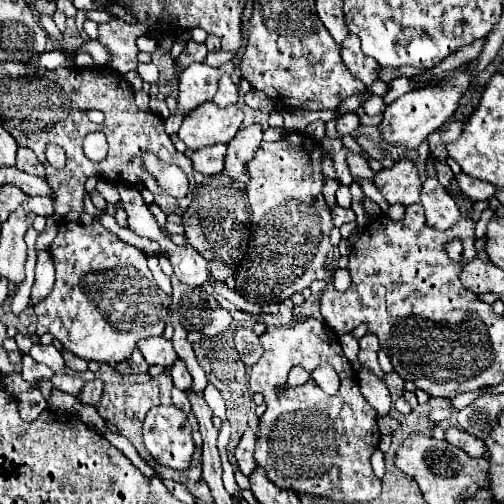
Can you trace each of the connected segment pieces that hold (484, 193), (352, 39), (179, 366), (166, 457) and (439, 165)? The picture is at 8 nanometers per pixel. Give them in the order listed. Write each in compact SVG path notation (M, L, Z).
M463 172L457 176L457 184L463 190L463 194L469 196L469 198L473 198L475 202L477 200L489 200L495 194L495 186L493 184L483 182L483 180L477 180L477 178L467 176Z
M347 36L347 40L341 44L341 58L345 62L345 66L349 68L349 72L359 78L361 82L365 82L367 86L371 86L377 80L377 62L375 58L369 58L367 54L363 54L357 36Z
M177 360L177 362L171 366L171 378L173 378L175 388L179 388L179 390L189 390L189 386L193 384L191 374L189 374L189 370L185 368L185 364L183 364L181 360Z
M155 406L143 422L143 440L157 464L185 470L191 464L195 444L187 414L171 406Z
M435 160L435 170L437 170L437 178L439 178L439 182L445 186L445 190L449 190L449 180L453 178L451 168L449 168L445 162L437 162L437 160Z

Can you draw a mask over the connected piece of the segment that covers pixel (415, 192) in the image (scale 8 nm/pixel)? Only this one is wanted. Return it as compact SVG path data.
M397 160L391 168L383 168L381 172L377 172L373 184L389 204L401 202L403 206L409 206L419 202L423 182L415 162Z

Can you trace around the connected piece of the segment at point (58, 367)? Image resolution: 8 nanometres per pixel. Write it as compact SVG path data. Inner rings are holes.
M35 342L29 350L29 356L35 358L37 362L41 362L41 364L47 364L55 374L65 374L67 372L67 366L65 366L65 360L63 360L61 352L51 344L43 346L43 344Z

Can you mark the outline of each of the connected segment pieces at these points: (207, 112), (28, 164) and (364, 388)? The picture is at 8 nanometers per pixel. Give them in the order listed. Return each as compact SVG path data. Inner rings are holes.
M205 102L187 114L177 136L191 150L213 144L227 144L237 134L241 122L243 112L237 104L219 108L215 102Z
M19 148L17 152L17 164L15 164L19 170L23 172L29 172L29 174L35 174L35 176L45 176L45 168L43 164L37 160L37 156L29 150L29 148Z
M361 366L357 378L359 378L359 388L365 400L379 412L379 416L387 416L391 408L391 396L385 382L379 376L375 376L371 368L365 368L365 366Z

